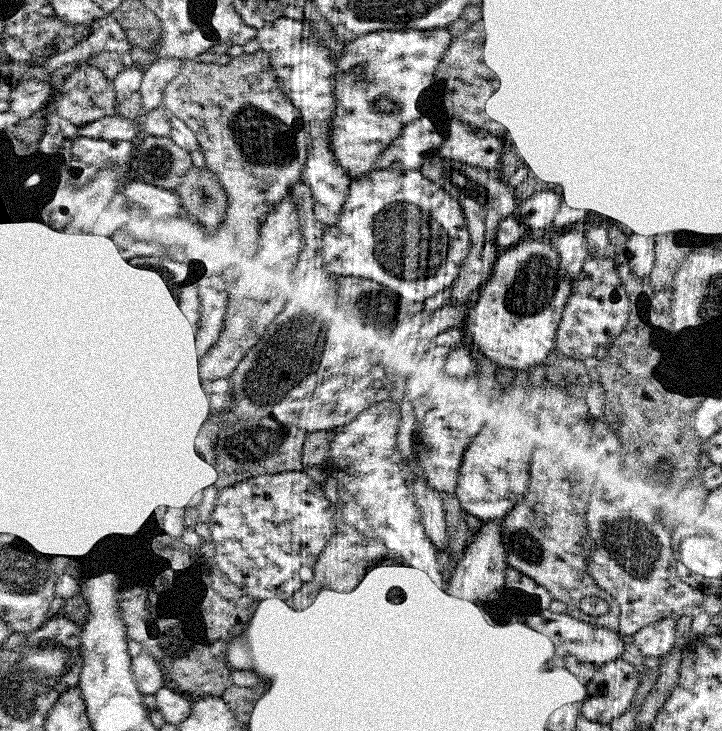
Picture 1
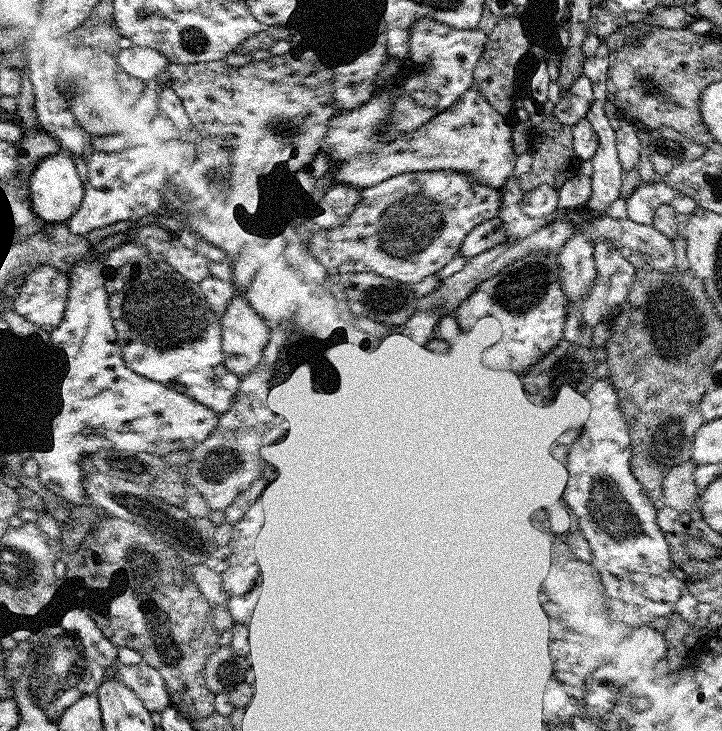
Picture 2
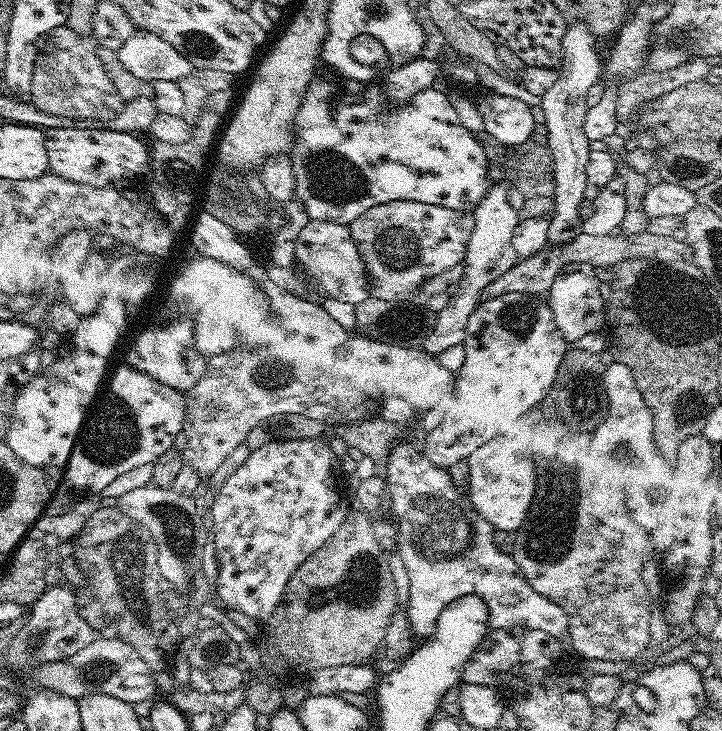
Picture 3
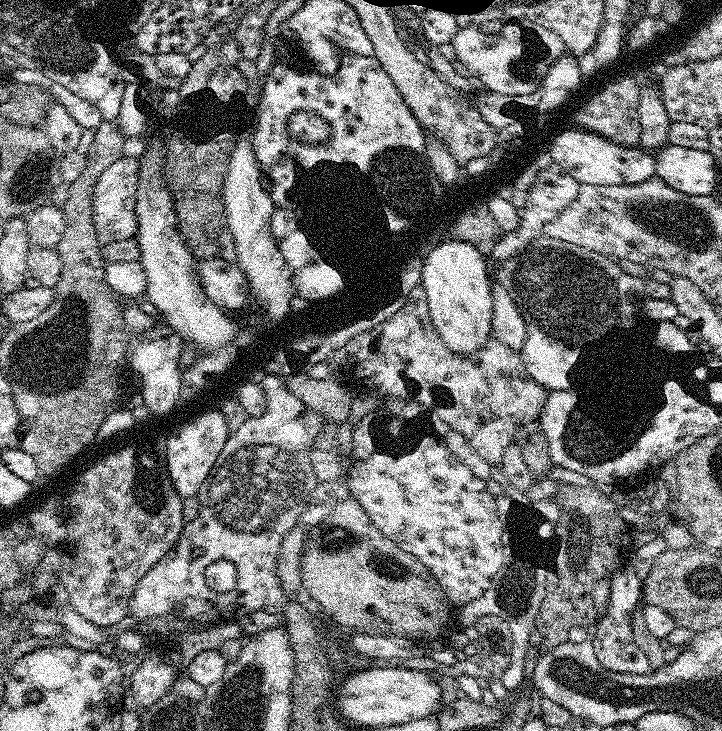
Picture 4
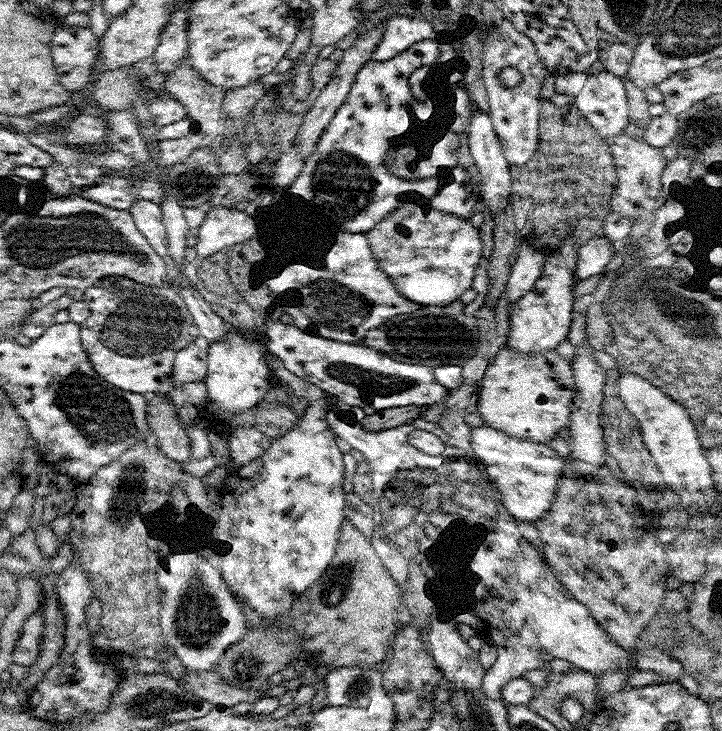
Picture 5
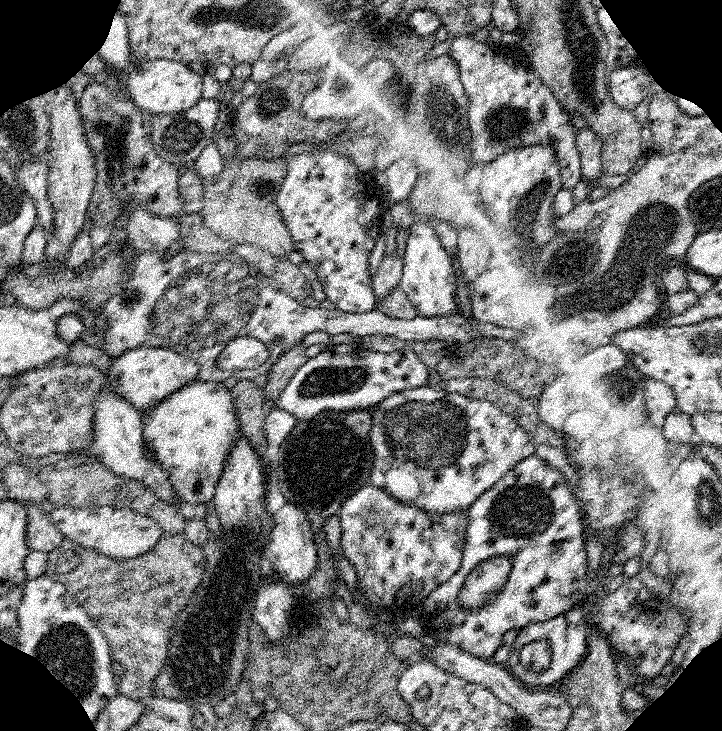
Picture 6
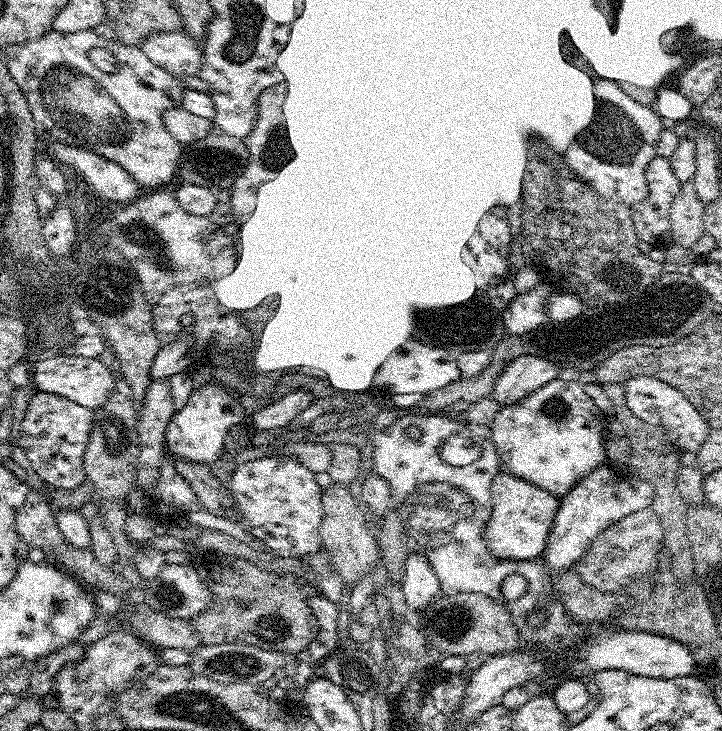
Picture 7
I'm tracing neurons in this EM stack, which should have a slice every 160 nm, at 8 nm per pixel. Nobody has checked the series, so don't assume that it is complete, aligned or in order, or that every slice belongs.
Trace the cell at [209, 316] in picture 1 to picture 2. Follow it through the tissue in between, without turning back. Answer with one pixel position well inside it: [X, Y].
[218, 293]

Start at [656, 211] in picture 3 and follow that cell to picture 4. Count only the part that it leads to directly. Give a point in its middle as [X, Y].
[45, 225]

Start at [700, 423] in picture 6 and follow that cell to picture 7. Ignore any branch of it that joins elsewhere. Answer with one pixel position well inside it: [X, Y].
[175, 55]

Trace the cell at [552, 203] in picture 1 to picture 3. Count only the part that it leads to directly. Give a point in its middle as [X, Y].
[531, 235]

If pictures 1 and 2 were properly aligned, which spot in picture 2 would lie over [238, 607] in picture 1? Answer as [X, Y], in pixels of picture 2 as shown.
[226, 630]

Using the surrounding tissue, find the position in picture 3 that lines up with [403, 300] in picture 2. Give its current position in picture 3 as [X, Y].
[402, 327]

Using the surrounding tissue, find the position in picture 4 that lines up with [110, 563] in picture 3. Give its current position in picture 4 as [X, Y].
[590, 566]

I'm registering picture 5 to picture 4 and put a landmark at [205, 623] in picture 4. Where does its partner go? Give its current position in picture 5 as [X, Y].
[510, 645]

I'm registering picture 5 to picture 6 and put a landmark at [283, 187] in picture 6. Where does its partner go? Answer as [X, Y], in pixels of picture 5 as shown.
[309, 572]

